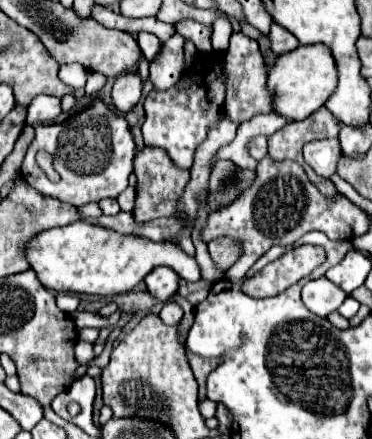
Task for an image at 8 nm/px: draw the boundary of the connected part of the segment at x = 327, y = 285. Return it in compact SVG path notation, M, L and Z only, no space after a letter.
M326 277L308 281L302 287L302 301L304 305L316 313L318 317L326 317L328 313L336 311L338 305L346 299L346 293L342 293L342 289L336 289L336 285L332 281L328 281Z

